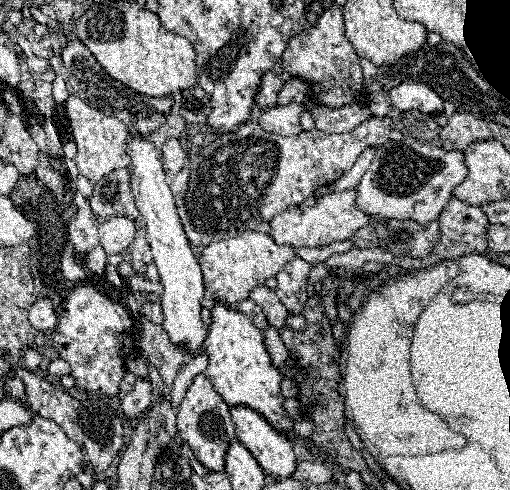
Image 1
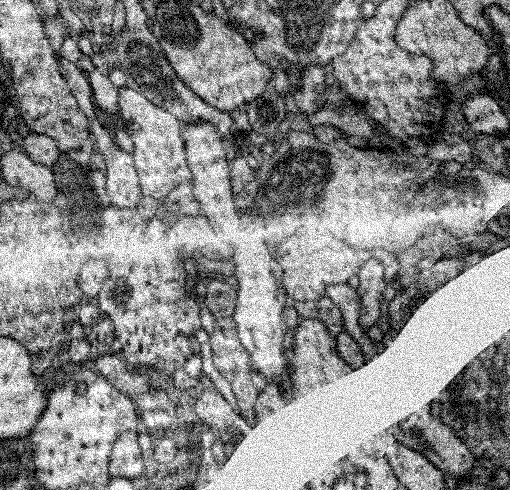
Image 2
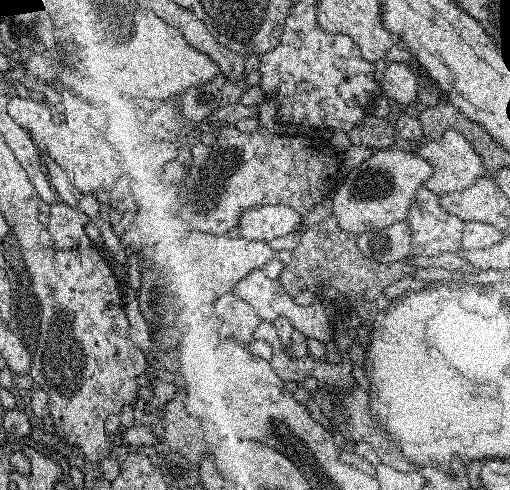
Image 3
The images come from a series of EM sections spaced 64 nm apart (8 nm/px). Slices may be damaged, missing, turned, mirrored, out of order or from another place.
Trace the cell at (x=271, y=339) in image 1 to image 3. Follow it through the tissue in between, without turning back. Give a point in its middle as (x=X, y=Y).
(x=261, y=348)

